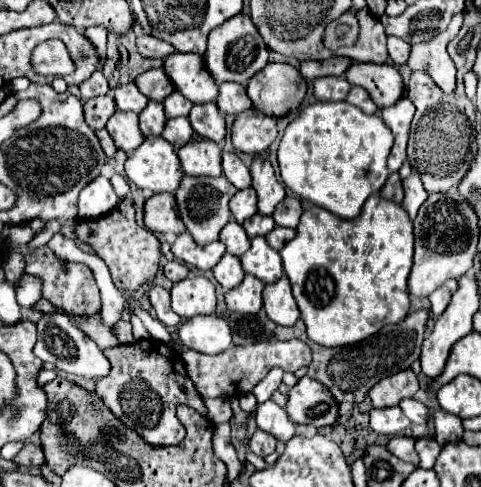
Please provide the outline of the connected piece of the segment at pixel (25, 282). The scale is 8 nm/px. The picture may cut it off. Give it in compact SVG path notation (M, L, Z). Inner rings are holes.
M25 273L19 279L19 283L15 285L17 301L21 303L21 307L33 307L41 299L41 287L43 287L43 279L41 277Z

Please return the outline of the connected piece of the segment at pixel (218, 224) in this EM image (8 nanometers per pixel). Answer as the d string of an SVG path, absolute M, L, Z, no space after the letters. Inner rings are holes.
M221 175L217 179L213 177L183 177L179 189L175 191L177 199L177 209L179 215L195 239L197 245L207 245L219 237L219 231L231 221L231 211L229 211L229 199L237 193L237 189Z

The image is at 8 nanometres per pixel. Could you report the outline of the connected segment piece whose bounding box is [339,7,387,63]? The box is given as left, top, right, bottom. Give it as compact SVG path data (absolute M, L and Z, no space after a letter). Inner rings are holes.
M367 7L357 11L359 17L359 41L355 47L339 49L341 57L349 57L351 61L371 61L371 63L385 63L387 59L387 45L385 45L385 27L377 17L371 15Z

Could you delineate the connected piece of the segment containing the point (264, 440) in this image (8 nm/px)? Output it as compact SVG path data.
M259 429L249 439L249 451L255 453L255 455L259 455L259 457L271 455L275 451L275 445L277 445L277 441L273 439L273 435L267 435L267 433L259 431Z

